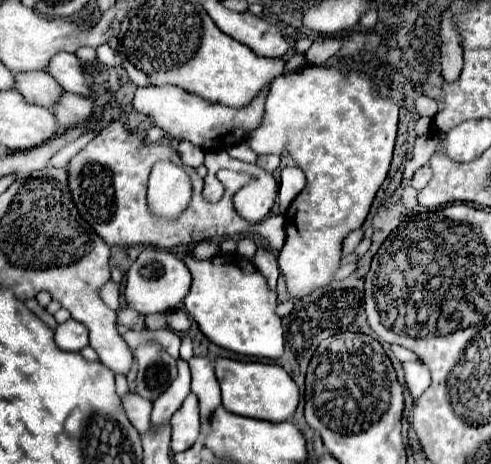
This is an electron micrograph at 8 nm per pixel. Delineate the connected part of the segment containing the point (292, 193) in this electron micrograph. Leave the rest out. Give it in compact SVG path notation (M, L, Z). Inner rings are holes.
M284 167L280 173L280 189L278 189L278 205L282 211L294 201L294 197L304 189L304 173L296 167Z

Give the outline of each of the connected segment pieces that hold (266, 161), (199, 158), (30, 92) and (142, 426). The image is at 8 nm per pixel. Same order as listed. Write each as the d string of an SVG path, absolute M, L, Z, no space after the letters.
M260 155L258 165L266 171L276 171L280 167L280 157L278 155Z
M188 141L178 143L176 145L176 151L180 153L184 165L188 165L188 167L200 167L204 163L204 151L200 147L188 143Z
M18 73L16 91L20 91L26 101L42 107L54 107L64 93L58 81L48 73Z
M128 393L124 397L124 409L126 409L126 415L128 415L130 423L138 429L140 435L144 435L150 429L150 409L152 409L152 403L144 401L140 395Z

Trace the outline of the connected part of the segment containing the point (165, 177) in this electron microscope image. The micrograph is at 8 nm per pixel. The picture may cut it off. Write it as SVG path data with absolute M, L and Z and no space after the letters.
M158 161L150 173L148 203L150 211L162 217L178 217L190 203L190 177L170 161Z

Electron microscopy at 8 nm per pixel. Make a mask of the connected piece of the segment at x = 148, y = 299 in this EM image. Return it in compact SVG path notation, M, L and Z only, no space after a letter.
M144 247L144 251L138 255L138 259L132 263L132 267L126 273L128 283L126 283L126 301L132 309L136 309L142 315L152 315L152 313L166 313L168 309L174 309L182 303L190 289L190 271L180 261L174 253L166 249L156 249L156 247Z

